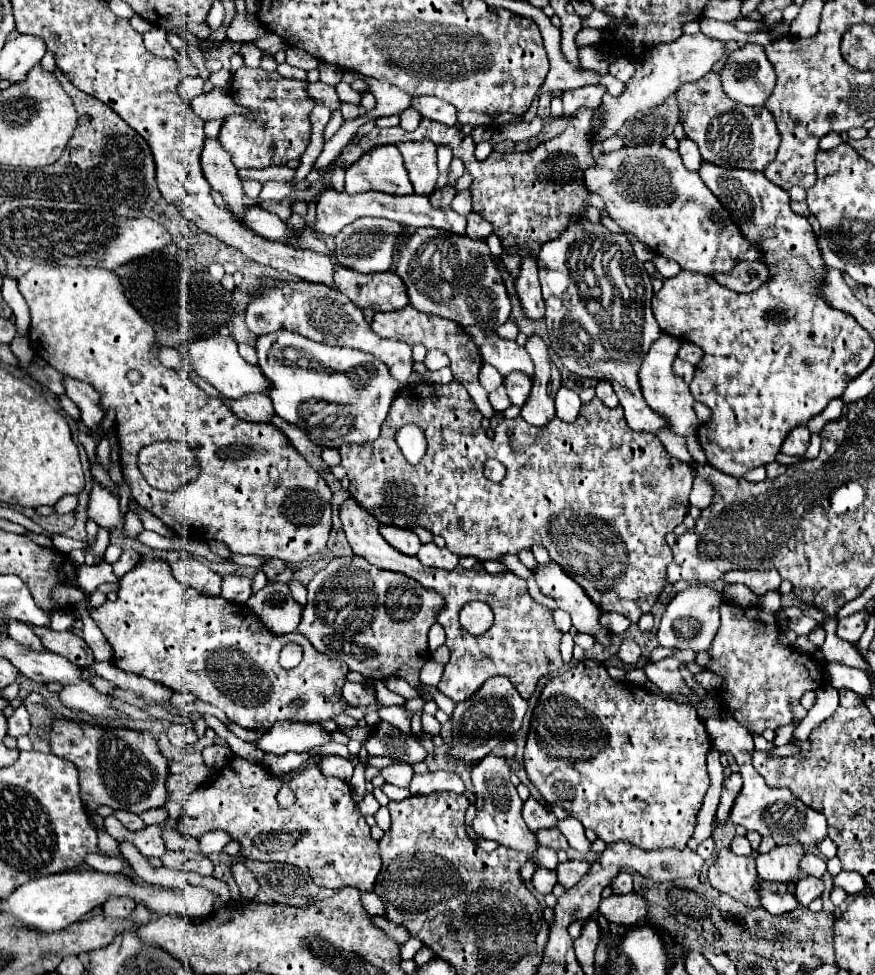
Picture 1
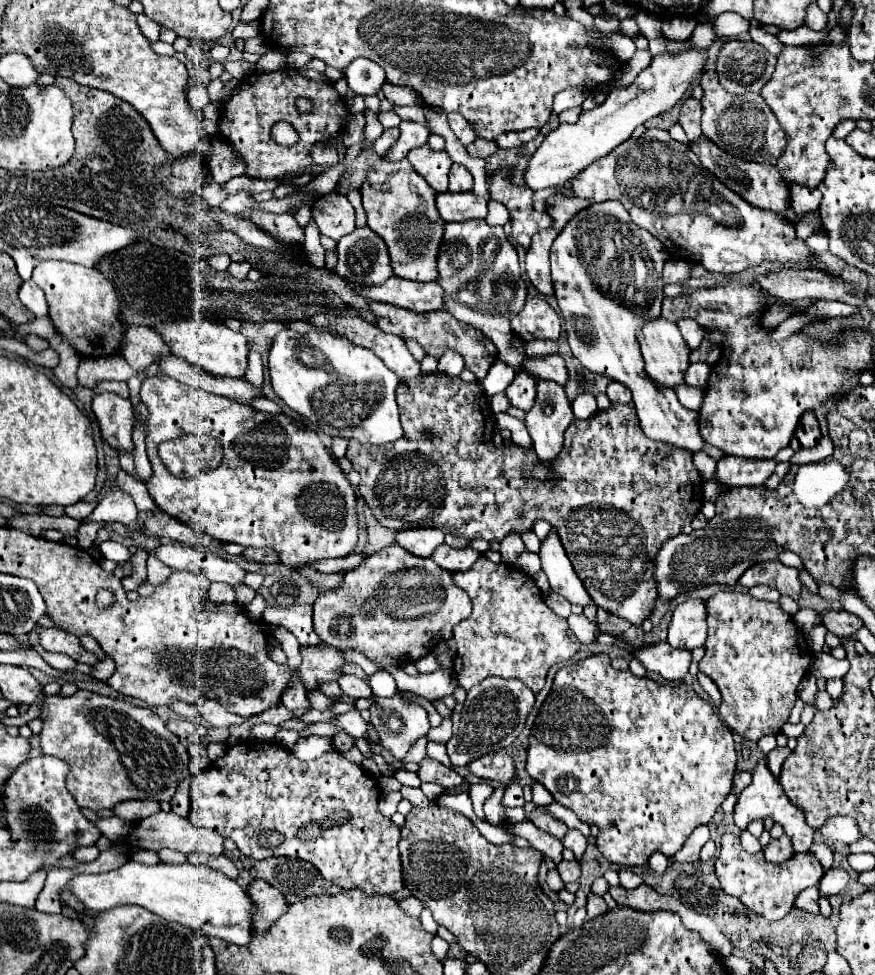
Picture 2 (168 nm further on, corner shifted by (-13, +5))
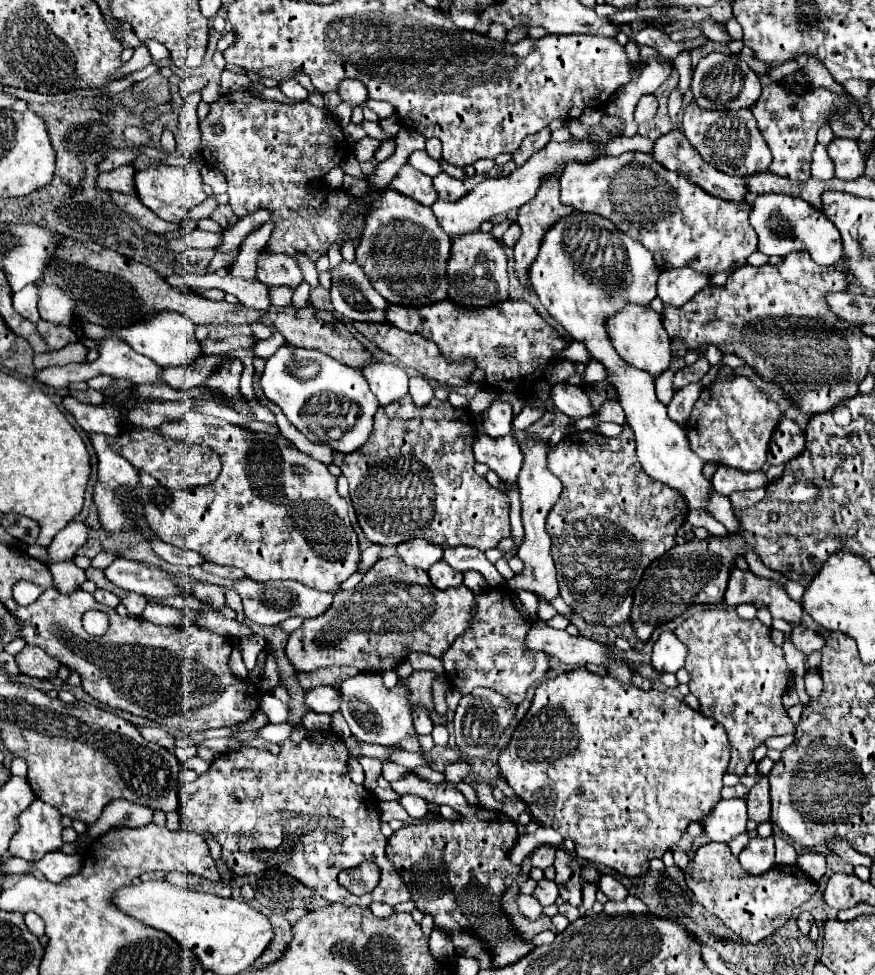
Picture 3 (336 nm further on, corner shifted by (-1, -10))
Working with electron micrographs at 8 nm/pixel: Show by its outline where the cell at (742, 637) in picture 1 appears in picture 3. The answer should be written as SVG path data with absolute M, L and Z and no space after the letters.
M713 608L713 610L695 612L693 616L689 616L683 624L675 628L675 634L689 648L685 670L691 676L689 690L701 702L699 710L703 712L703 716L719 722L727 732L727 738L731 744L731 762L729 762L727 772L745 776L745 770L753 762L753 750L757 746L761 746L771 736L783 736L783 734L795 732L795 726L789 720L781 702L791 680L791 672L785 670L783 652L777 644L771 642L771 630L767 626L763 626L757 618L741 620L733 608L729 610Z

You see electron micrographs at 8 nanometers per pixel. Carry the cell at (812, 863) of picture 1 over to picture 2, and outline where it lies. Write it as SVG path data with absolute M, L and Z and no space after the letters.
M731 833L721 835L721 853L715 863L715 875L719 879L721 889L727 895L737 897L745 907L749 907L753 913L769 921L783 919L793 909L793 897L797 897L803 889L817 885L823 873L825 869L811 851L795 853L791 859L775 865L775 863L767 863L761 851L753 855L745 853L737 835Z

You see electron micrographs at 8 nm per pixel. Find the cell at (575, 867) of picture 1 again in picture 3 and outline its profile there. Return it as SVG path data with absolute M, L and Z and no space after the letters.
M543 878L543 880L537 882L537 888L535 888L533 896L541 902L541 906L549 906L549 904L553 904L553 902L557 900L557 896L559 896L559 888L557 888L557 884L555 884L553 880Z

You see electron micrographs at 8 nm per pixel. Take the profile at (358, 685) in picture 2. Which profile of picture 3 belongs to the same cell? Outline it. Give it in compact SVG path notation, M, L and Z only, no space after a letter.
M317 686L307 692L307 706L313 712L327 712L327 714L339 712L341 702L343 702L341 692L333 686Z

